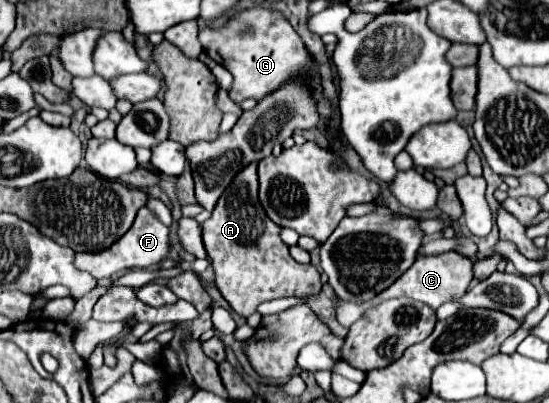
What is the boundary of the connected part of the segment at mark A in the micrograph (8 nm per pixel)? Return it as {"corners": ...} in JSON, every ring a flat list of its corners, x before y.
{"corners":[[257,162,243,168,227,186,207,222,203,222,203,244,215,270,215,284,229,306,243,318,251,316,261,302,287,296,313,296,321,290,319,272,295,262,289,246,279,238,281,228,269,220,259,196]]}

